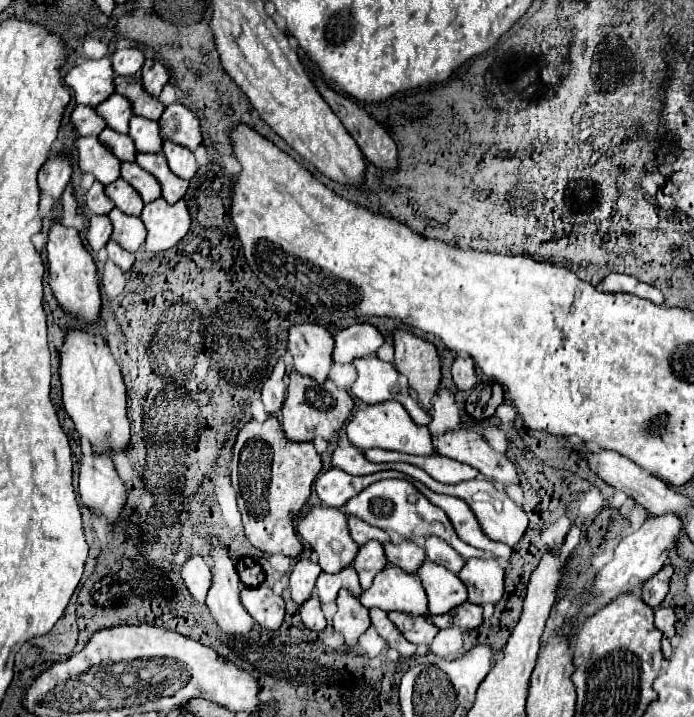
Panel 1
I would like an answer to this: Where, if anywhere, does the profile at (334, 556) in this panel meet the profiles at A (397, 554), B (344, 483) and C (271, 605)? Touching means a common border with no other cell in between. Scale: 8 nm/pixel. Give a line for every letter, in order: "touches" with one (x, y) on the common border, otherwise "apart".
A: apart
B: touches (330, 506)
C: apart

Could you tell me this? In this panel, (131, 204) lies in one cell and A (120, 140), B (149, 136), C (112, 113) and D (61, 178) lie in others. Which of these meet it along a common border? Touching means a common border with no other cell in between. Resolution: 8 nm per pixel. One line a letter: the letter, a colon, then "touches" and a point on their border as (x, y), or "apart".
A: apart
B: apart
C: apart
D: apart

